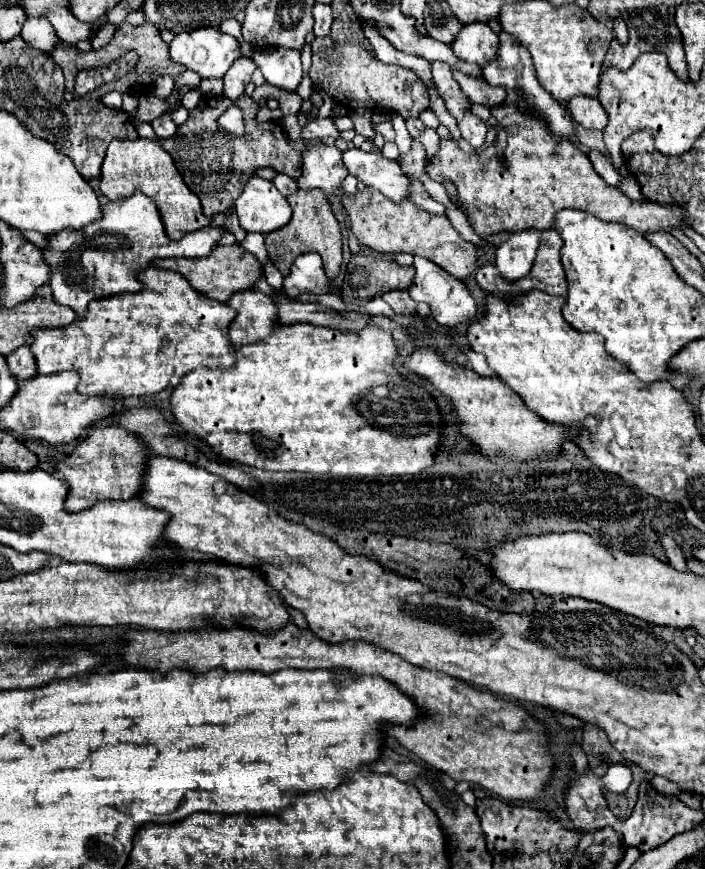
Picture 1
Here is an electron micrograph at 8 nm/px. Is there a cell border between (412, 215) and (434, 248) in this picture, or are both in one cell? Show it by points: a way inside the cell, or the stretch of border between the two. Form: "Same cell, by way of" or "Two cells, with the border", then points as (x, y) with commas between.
Same cell, by way of (426, 233)

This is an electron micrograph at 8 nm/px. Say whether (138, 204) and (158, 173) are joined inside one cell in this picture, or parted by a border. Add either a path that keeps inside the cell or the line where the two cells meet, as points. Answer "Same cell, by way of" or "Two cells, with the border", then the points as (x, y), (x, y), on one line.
Two cells, with the border (110, 201), (129, 198), (137, 191), (143, 192), (146, 196), (152, 198), (153, 203), (156, 203), (157, 211), (160, 211), (169, 239), (180, 240)

